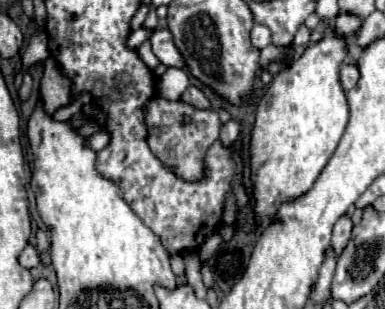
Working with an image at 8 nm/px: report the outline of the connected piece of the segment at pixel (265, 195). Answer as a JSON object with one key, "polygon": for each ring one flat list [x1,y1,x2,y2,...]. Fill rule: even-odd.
{"polygon":[[328,29,328,35,320,43,310,45,298,61,294,61,290,67,282,69,274,77,272,85,262,97,262,103,256,109,256,121,250,133,250,181,254,185,256,225,266,225,276,221,278,207,282,203,294,201,300,195,304,195,312,187,320,171,324,169,330,155,334,153,348,123,348,103,346,103,344,89,338,81,338,67,342,65,344,57,346,57,346,43,340,43,340,39,332,35,332,29]]}

